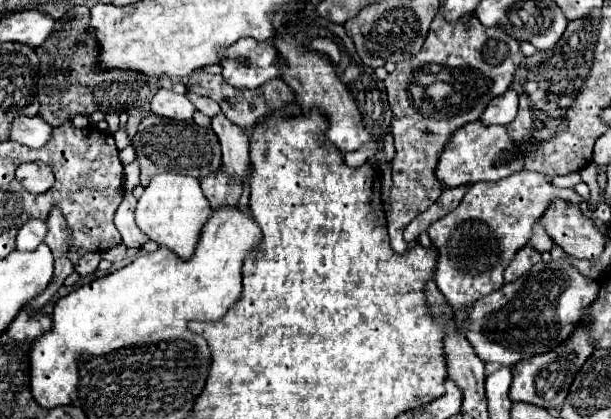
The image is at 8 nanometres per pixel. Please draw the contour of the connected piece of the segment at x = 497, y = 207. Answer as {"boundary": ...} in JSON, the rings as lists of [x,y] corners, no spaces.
{"boundary":[[[519,171],[495,183],[481,181],[471,185],[461,203],[427,229],[433,247],[439,251],[435,283],[455,313],[473,307],[477,299],[503,285],[505,267],[527,245],[533,225],[541,221],[547,207],[557,199],[569,199],[575,205],[583,201],[573,189],[551,185],[539,171]]]}

